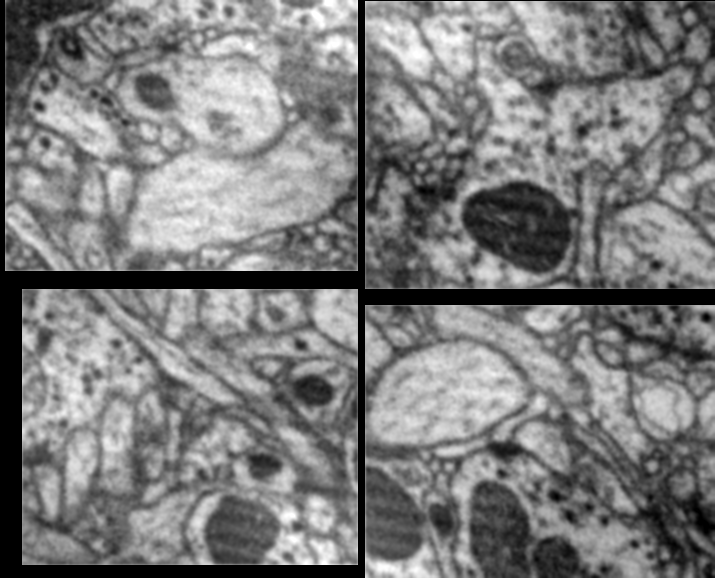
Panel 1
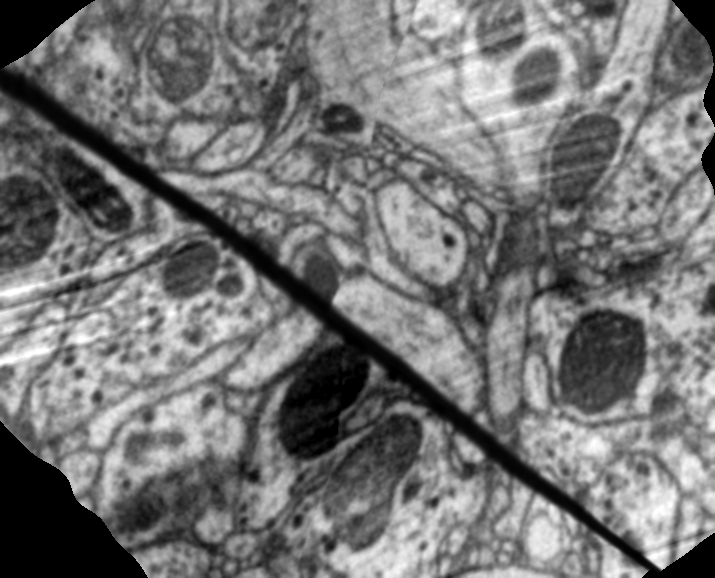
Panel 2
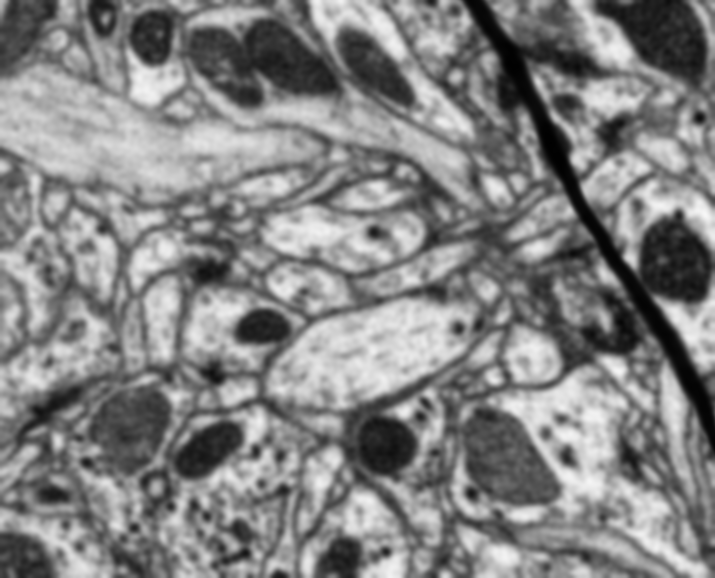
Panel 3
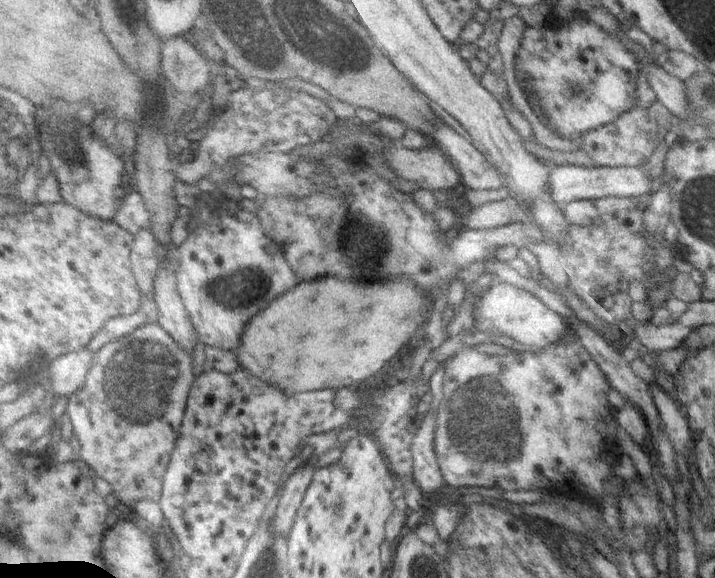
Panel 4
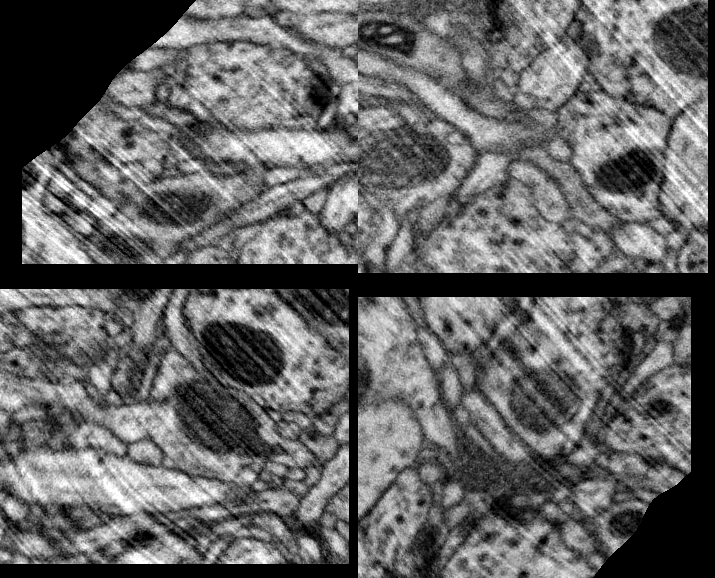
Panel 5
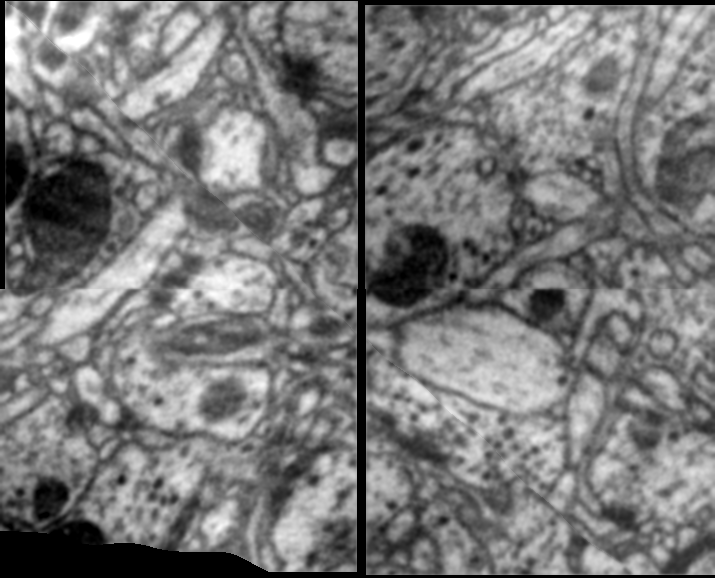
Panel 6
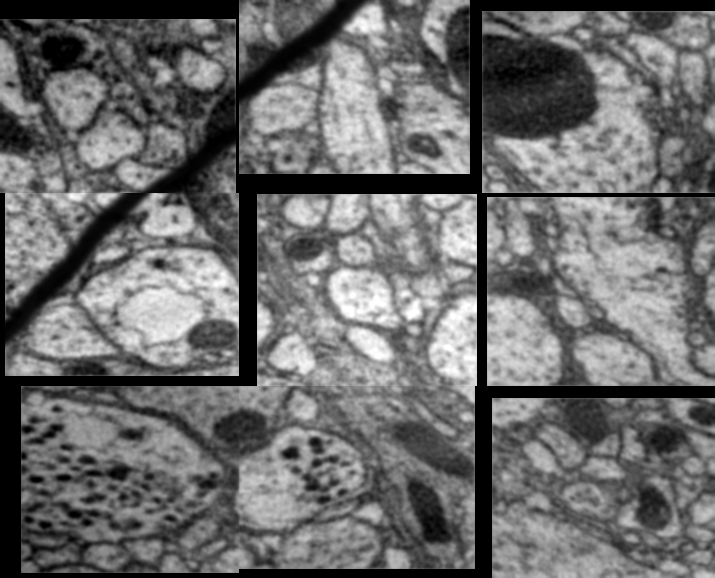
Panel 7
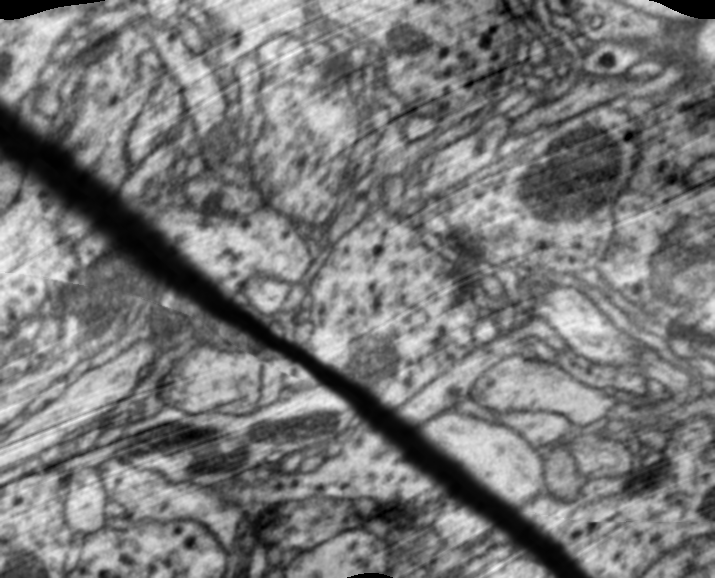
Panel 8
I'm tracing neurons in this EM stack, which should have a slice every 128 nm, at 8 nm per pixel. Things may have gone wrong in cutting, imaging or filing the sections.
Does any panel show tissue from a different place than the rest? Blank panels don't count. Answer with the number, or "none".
7

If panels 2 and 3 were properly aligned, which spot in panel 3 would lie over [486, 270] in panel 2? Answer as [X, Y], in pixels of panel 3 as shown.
[439, 206]

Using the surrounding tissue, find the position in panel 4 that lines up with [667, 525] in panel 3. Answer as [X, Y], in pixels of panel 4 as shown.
[653, 524]

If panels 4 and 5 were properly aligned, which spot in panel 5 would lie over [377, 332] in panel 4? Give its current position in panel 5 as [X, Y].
[400, 413]

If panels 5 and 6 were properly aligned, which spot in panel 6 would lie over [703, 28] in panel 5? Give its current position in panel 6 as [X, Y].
[392, 262]

